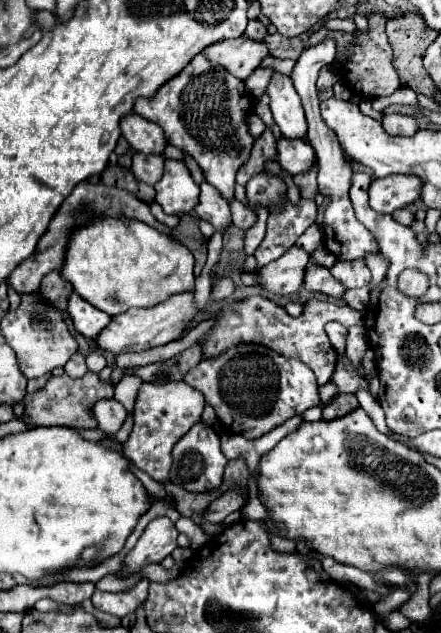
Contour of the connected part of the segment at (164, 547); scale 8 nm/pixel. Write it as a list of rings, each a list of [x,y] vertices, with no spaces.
[[[169,517],[153,519],[123,563],[131,571],[139,571],[147,563],[161,563],[177,547],[177,535],[179,533]]]

